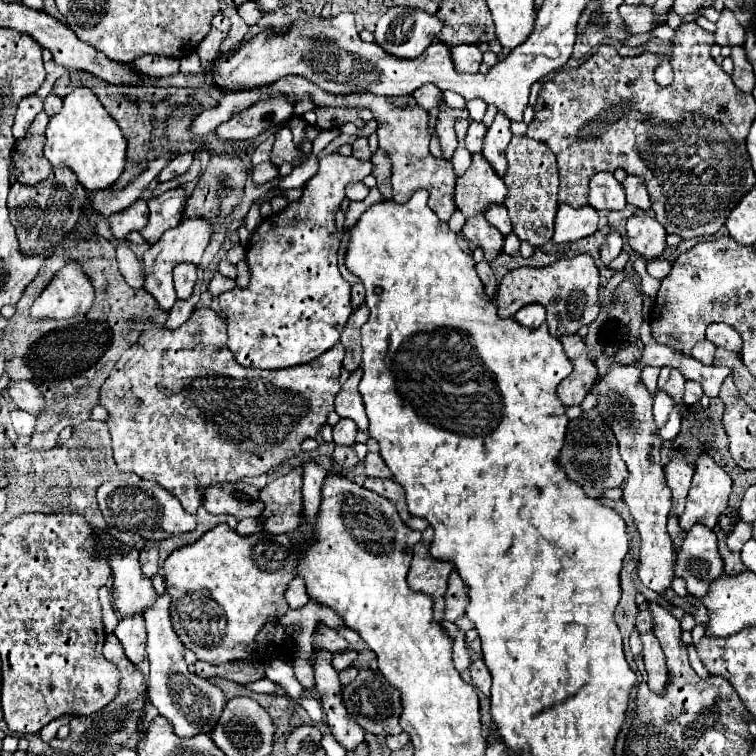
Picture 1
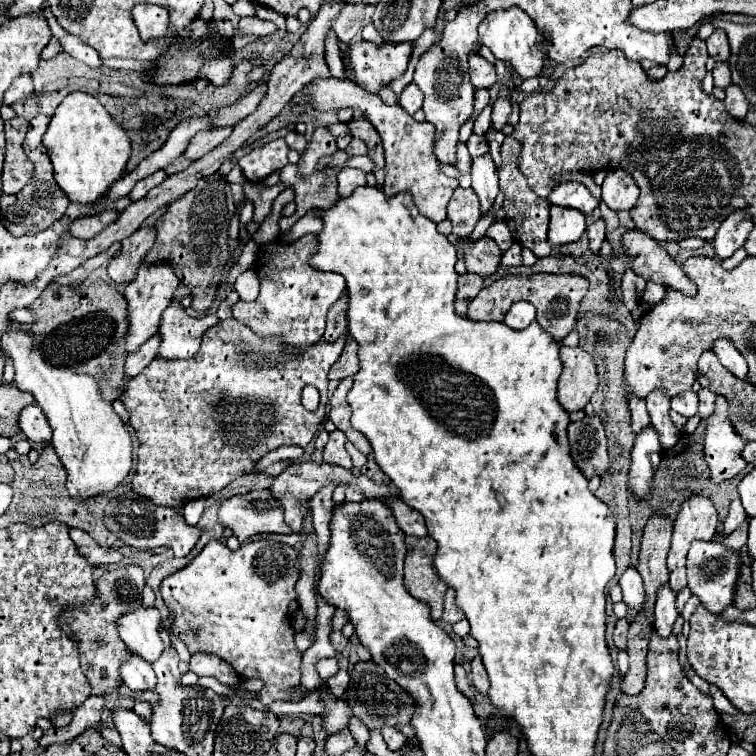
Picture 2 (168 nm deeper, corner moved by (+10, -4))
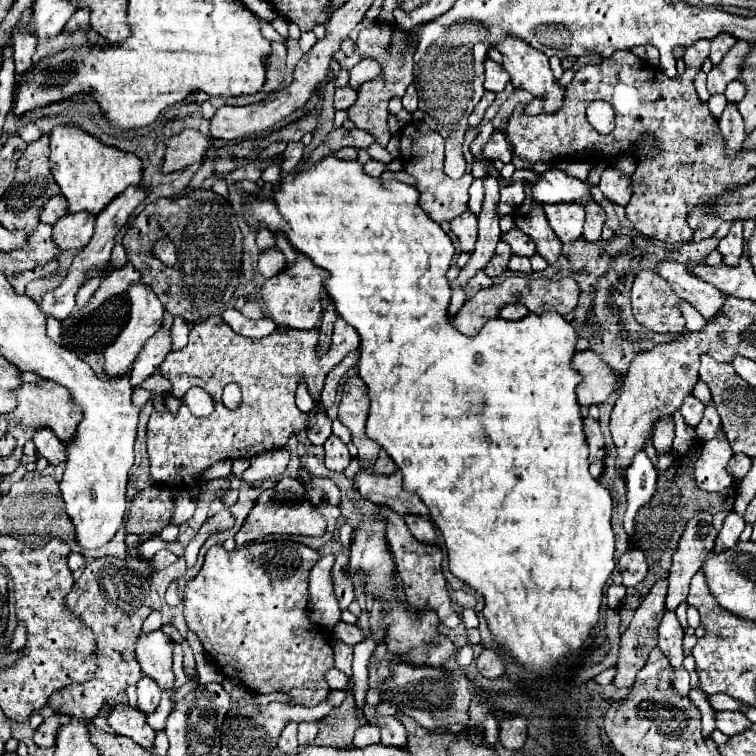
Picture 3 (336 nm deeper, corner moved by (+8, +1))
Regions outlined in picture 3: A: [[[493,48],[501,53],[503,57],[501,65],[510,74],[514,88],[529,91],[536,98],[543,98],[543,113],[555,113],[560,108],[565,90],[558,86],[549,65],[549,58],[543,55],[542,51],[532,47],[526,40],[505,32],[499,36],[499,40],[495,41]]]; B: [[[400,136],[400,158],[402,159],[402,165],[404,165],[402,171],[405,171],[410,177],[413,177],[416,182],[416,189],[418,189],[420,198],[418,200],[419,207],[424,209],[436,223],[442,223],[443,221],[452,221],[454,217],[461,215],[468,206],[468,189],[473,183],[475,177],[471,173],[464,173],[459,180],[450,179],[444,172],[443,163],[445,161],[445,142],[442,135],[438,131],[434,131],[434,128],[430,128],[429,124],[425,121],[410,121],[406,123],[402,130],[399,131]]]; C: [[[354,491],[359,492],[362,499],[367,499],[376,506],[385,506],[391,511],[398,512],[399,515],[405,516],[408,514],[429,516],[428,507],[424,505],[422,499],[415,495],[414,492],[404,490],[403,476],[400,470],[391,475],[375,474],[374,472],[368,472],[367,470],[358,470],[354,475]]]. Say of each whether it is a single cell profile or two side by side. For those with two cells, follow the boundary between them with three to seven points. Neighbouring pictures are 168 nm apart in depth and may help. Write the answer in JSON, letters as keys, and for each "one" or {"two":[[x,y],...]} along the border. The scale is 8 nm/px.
{"A":"one","B":"one","C":"one"}

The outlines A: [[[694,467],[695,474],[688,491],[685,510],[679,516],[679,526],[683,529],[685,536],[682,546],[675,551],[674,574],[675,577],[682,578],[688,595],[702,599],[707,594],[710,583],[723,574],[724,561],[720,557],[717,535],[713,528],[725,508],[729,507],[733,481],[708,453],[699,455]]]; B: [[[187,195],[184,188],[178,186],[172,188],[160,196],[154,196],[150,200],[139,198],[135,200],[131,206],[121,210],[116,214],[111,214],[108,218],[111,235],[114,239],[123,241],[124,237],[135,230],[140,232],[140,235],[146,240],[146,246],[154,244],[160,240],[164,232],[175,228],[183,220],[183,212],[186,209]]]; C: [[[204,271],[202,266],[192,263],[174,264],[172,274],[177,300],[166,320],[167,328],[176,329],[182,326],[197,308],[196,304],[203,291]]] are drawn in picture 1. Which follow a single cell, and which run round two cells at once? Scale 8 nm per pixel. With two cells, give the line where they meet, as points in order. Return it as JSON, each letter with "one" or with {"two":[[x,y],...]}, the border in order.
{"A":{"two":[[712,529],[701,523],[696,523],[684,532]]},"B":{"two":[[148,201],[149,215],[146,225],[139,231]]},"C":{"two":[[197,265],[196,281],[191,293],[184,299],[177,299]]}}

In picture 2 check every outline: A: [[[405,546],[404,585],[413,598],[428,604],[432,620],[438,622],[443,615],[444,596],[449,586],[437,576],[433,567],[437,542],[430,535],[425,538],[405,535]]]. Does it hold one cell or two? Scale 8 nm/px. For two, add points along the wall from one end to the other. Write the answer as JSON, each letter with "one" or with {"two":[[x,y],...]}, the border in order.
{"A":"one"}

